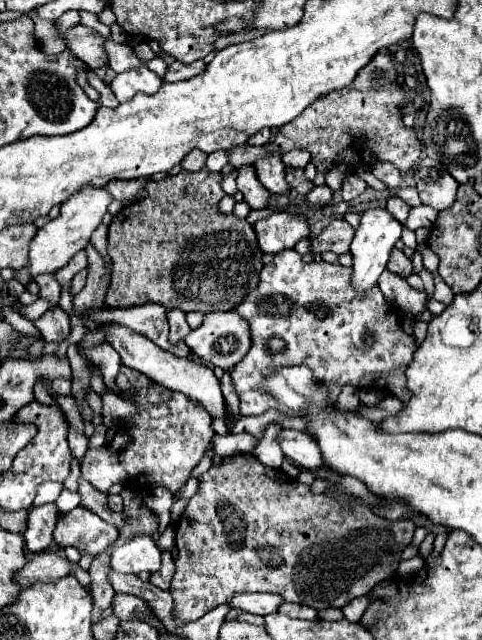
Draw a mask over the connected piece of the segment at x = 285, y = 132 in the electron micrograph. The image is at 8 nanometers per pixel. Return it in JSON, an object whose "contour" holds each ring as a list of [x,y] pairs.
{"contour":[[[380,50],[354,78],[346,90],[334,90],[324,94],[312,106],[308,106],[294,122],[282,126],[272,144],[264,146],[236,146],[226,150],[228,160],[234,168],[252,164],[260,156],[278,152],[290,152],[294,148],[308,150],[318,172],[328,172],[340,160],[350,160],[354,170],[370,168],[376,160],[392,162],[402,174],[408,172],[422,154],[422,144],[412,128],[402,124],[400,108],[406,100],[404,90],[396,84],[396,70],[388,50]]]}

